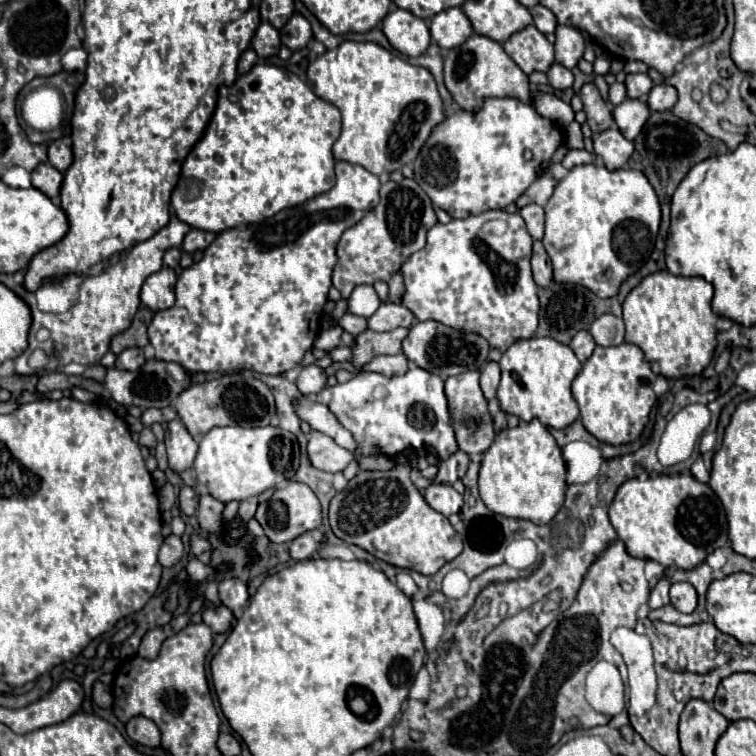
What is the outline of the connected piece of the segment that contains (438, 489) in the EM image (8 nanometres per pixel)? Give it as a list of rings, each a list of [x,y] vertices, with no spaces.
[[[429,484],[423,492],[427,504],[443,516],[457,514],[463,506],[463,496],[451,484]]]

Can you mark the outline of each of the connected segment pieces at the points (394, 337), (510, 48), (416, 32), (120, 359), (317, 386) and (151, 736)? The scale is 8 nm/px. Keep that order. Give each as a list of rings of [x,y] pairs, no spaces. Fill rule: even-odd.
[[[395,328],[389,332],[373,332],[365,330],[361,336],[357,336],[353,350],[353,360],[351,364],[359,370],[367,362],[371,362],[375,356],[381,354],[399,354],[401,352],[401,342],[407,336],[407,328]]]
[[[533,24],[525,30],[513,34],[505,44],[503,50],[513,58],[513,62],[525,72],[549,72],[553,66],[553,44],[541,34]]]
[[[395,8],[383,18],[383,34],[405,56],[421,56],[431,44],[427,24],[407,10]]]
[[[127,348],[117,356],[115,366],[121,370],[135,371],[139,370],[145,362],[147,362],[147,358],[141,348]]]
[[[311,364],[311,366],[305,366],[301,370],[301,374],[297,378],[297,388],[299,388],[301,394],[309,396],[309,394],[317,394],[319,390],[323,390],[325,382],[327,382],[325,372],[319,366]]]
[[[137,716],[127,722],[127,736],[143,746],[149,746],[149,748],[161,746],[159,728],[151,720],[145,720],[143,716]]]

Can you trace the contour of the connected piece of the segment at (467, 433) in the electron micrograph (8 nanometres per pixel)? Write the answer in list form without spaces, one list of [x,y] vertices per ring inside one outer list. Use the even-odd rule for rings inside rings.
[[[463,372],[461,376],[449,376],[445,380],[445,394],[449,398],[449,406],[453,412],[453,428],[459,450],[467,454],[485,452],[489,444],[495,440],[495,428],[493,428],[493,418],[489,416],[487,410],[487,402],[479,388],[479,372]]]

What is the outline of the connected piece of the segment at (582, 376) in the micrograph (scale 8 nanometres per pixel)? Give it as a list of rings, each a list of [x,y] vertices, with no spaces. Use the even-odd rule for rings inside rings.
[[[623,342],[621,346],[613,348],[597,346],[571,386],[571,394],[579,404],[585,430],[603,444],[617,446],[637,440],[647,426],[649,414],[657,402],[657,396],[653,392],[655,378],[657,376],[643,360],[641,348],[637,348],[635,344]]]

